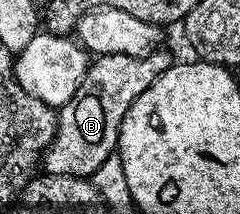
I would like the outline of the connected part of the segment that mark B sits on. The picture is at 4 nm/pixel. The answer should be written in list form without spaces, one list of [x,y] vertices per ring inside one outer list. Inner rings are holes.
[[[155,50],[145,56],[108,54],[97,57],[86,69],[76,94],[63,108],[57,109],[58,129],[40,161],[45,175],[93,177],[107,158],[115,155],[120,126],[132,102],[136,102],[136,98],[140,98],[140,94],[144,94],[144,90],[148,90],[148,86],[152,86],[152,82],[156,82],[171,63],[172,57],[166,50]]]

